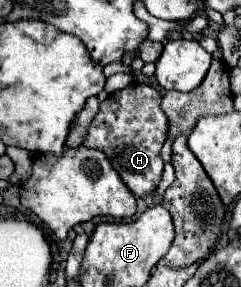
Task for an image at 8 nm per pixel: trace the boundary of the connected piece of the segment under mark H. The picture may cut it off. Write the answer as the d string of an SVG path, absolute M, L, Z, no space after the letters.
M132 82L100 102L100 110L90 122L88 134L82 142L86 148L98 148L108 156L114 170L136 198L152 194L164 170L160 148L166 140L168 118L160 108L160 100L162 98L156 88L142 82Z

